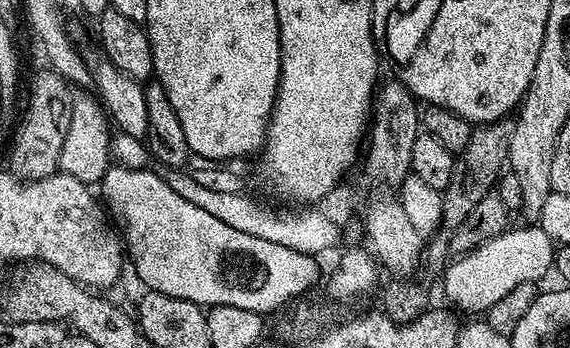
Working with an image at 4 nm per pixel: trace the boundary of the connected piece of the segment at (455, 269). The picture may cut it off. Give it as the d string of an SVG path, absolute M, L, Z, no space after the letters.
M538 226L527 227L531 228L513 229L514 227L512 227L510 230L503 231L499 236L477 246L472 252L452 259L446 265L445 271L442 273L442 275L444 274L443 292L456 304L454 307L460 313L463 311L475 312L471 314L485 314L493 306L493 302L501 302L501 298L505 298L505 294L509 294L509 290L514 290L519 284L535 284L547 271L552 271L553 242L549 238L549 234L545 234L545 230Z

